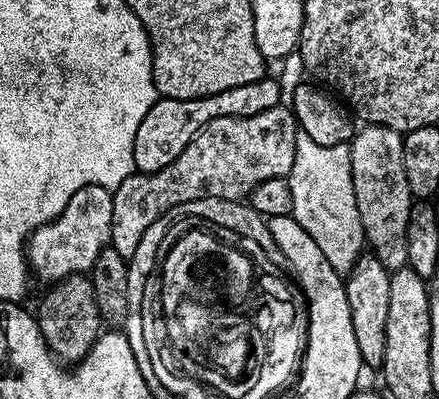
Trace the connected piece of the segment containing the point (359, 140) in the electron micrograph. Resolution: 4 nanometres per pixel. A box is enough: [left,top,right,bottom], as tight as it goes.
[350,125,414,273]

